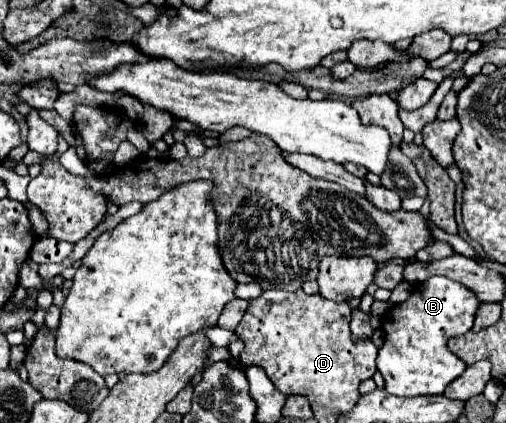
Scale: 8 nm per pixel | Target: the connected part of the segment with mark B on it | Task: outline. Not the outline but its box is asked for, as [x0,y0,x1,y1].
[376,276,480,396]

